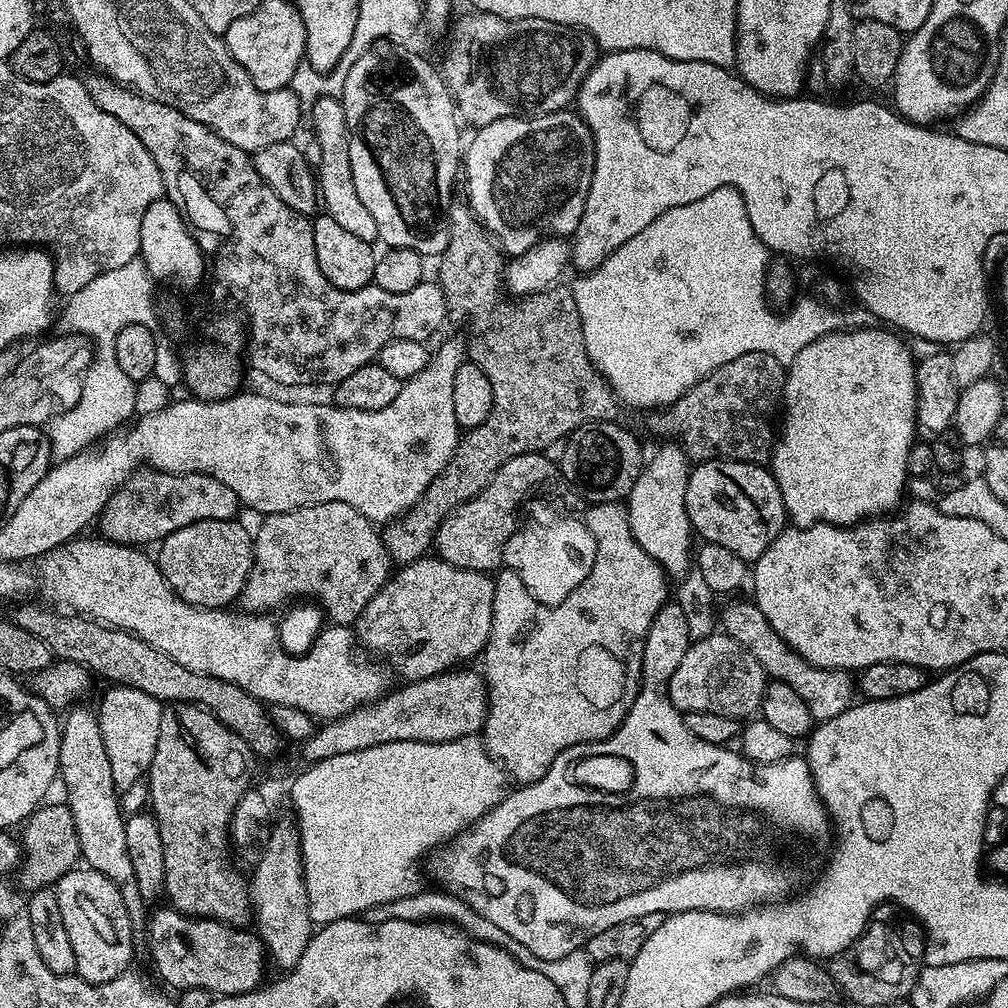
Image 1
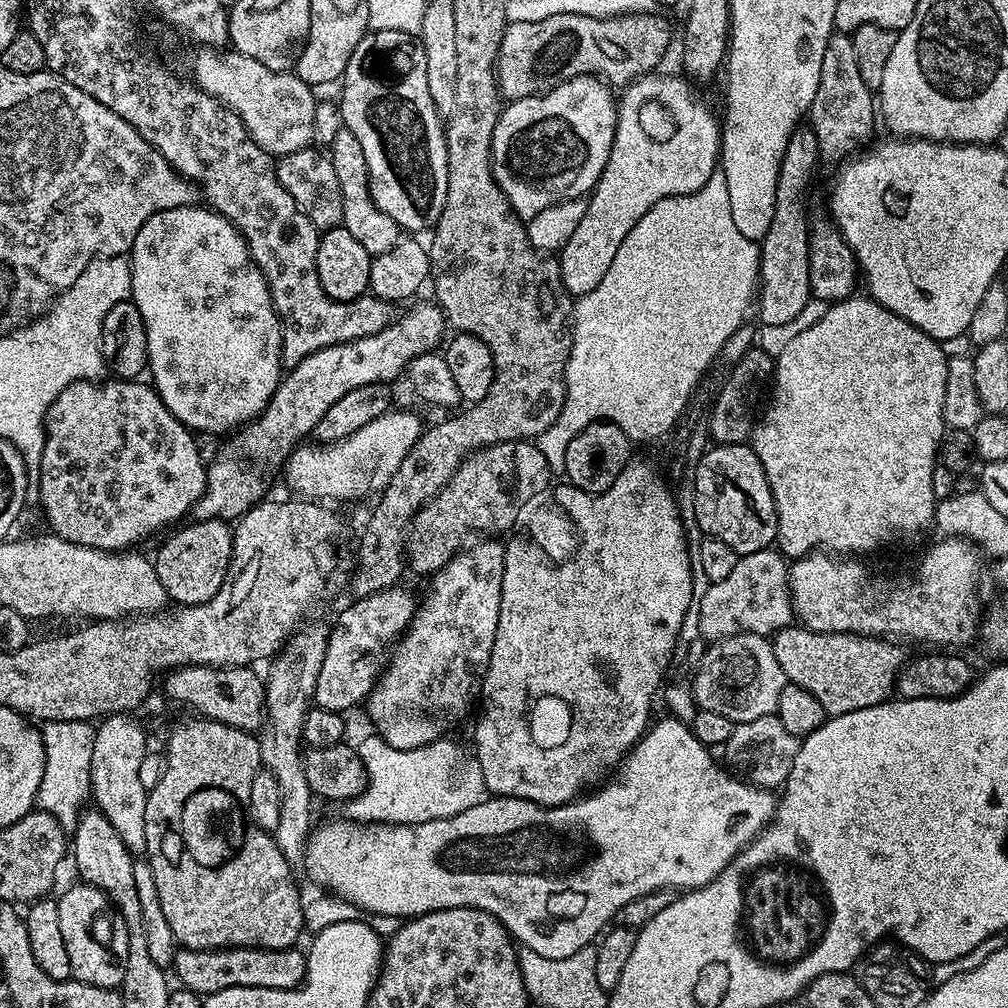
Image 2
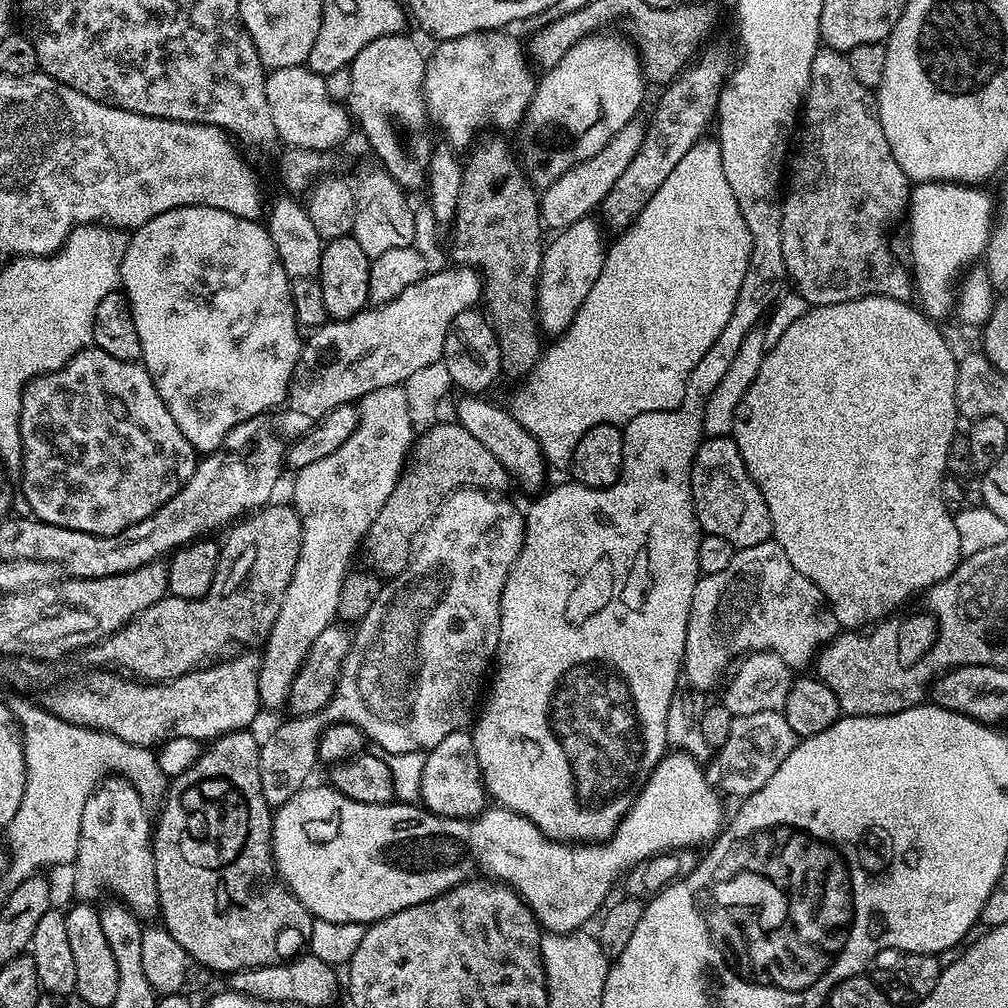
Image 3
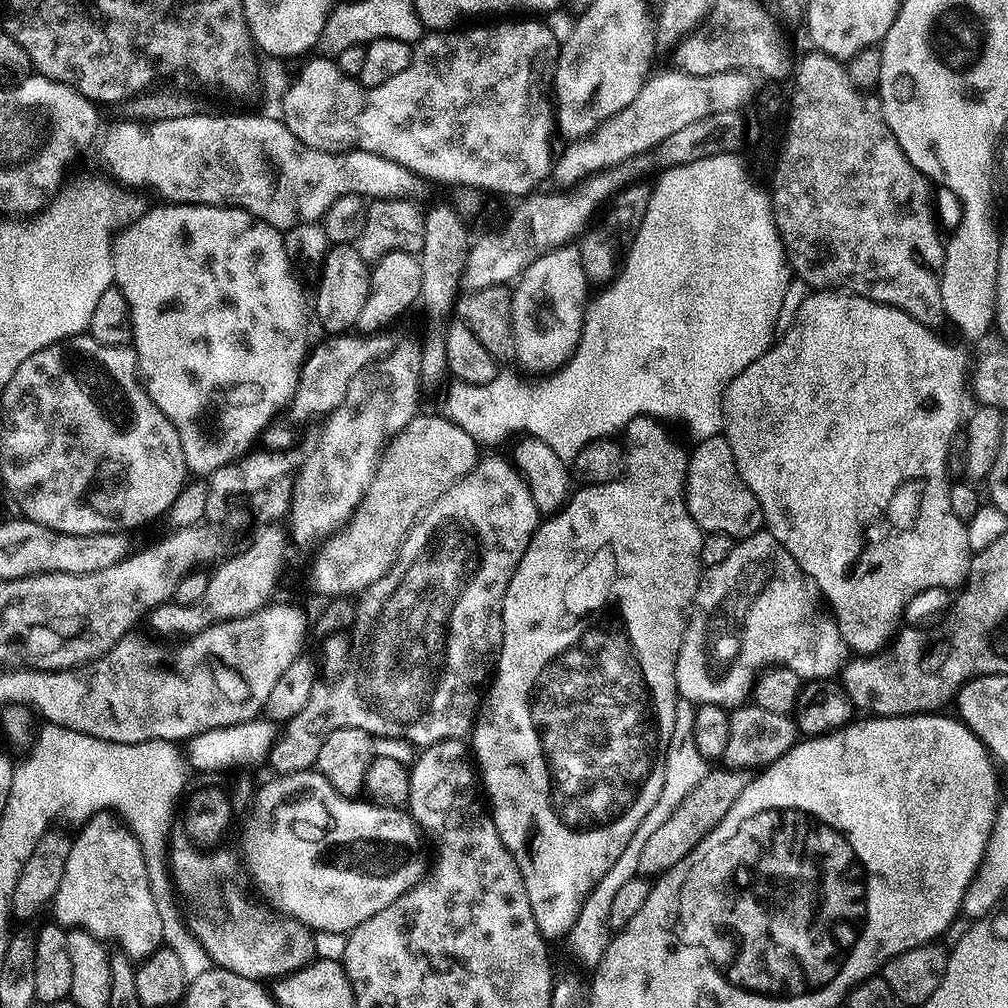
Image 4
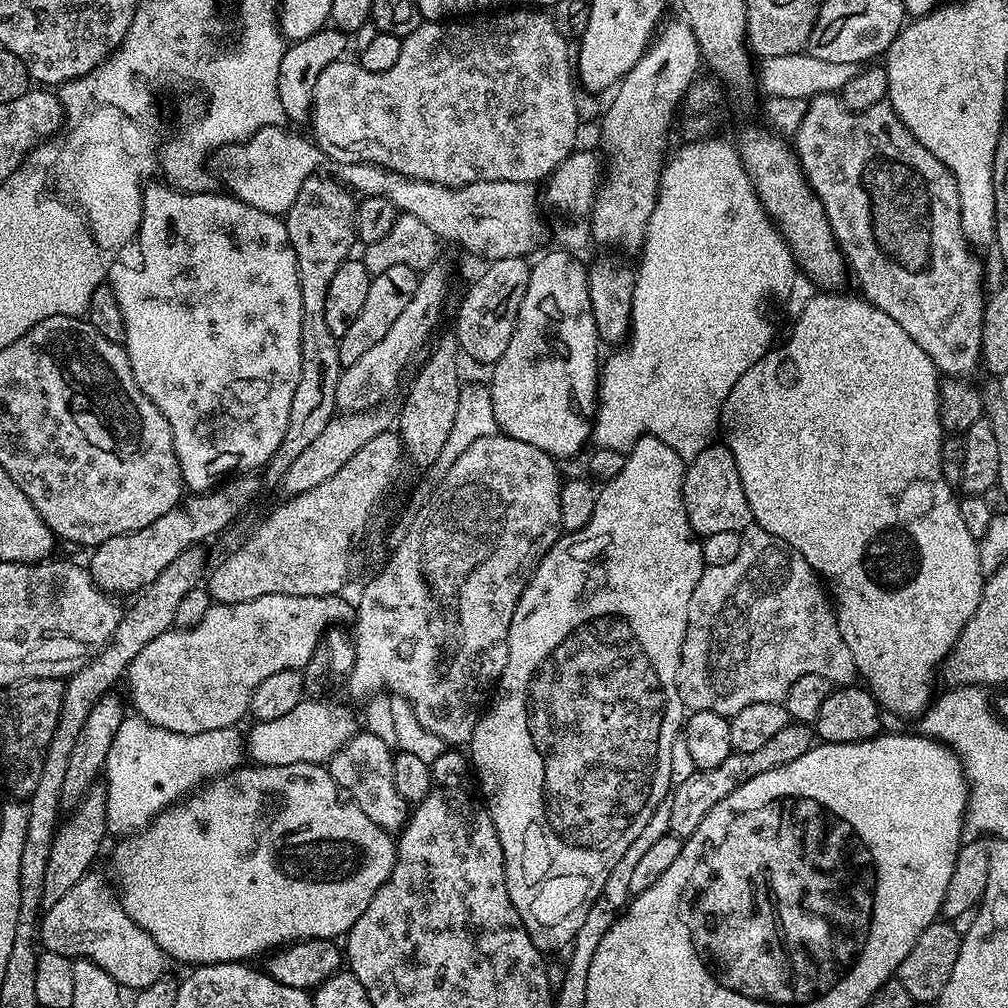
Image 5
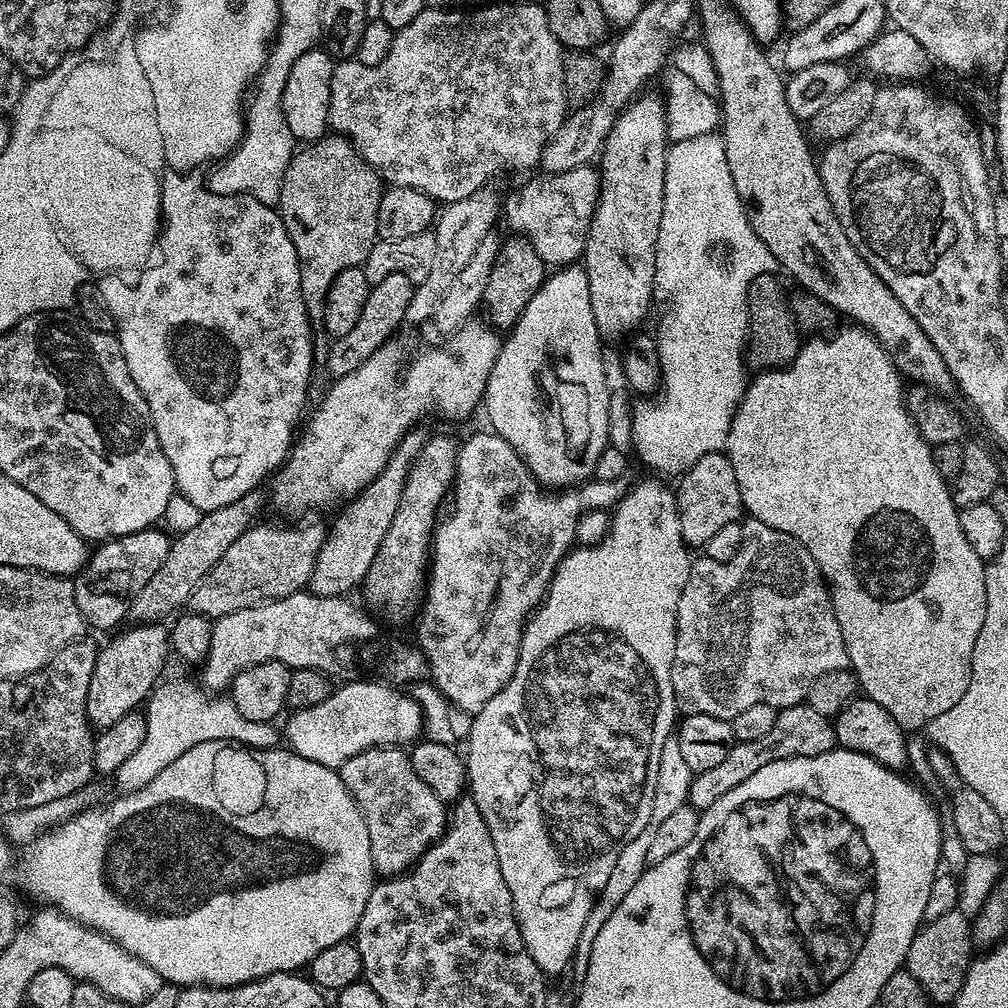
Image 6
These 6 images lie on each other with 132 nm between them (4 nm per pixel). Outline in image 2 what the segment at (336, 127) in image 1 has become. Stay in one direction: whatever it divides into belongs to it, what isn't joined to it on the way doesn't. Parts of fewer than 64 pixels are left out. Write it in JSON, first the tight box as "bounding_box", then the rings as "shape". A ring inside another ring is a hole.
{"bounding_box":[330,127,402,257],"shape":[[[346,127],[334,138],[330,147],[334,174],[338,174],[338,186],[342,186],[342,206],[344,207],[344,223],[342,225],[362,246],[366,246],[368,253],[374,257],[378,254],[386,254],[386,250],[394,250],[394,246],[402,238],[402,229],[396,225],[394,218],[382,214],[378,206],[372,200],[370,186],[368,185],[368,171],[366,170],[366,154],[362,154],[362,146],[358,138],[350,134]]]}

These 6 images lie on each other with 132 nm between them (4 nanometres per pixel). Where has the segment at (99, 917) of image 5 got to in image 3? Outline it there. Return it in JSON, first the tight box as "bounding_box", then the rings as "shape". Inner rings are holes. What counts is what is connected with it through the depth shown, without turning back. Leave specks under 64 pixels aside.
{"bounding_box":[74,778,160,918],"shape":[[[108,778],[97,787],[92,797],[86,802],[82,810],[82,826],[80,827],[80,841],[74,861],[75,895],[84,902],[96,902],[103,892],[113,892],[115,899],[124,907],[129,908],[137,918],[144,916],[155,917],[160,911],[158,898],[158,878],[156,877],[156,863],[152,853],[153,825],[148,824],[149,809],[142,802],[142,798],[134,790],[134,786],[123,778]]]}

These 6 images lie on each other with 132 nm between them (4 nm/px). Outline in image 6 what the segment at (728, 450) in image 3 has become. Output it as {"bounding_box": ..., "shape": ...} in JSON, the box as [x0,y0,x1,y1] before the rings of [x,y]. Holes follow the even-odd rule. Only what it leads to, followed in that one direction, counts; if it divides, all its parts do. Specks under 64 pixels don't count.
{"bounding_box":[675,451,744,546],"shape":[[[723,451],[698,458],[698,462],[679,477],[678,483],[680,488],[675,489],[676,509],[685,544],[703,546],[718,534],[718,530],[722,530],[722,526],[730,526],[741,519],[744,503],[738,490],[738,478],[734,478],[734,466]]]}

